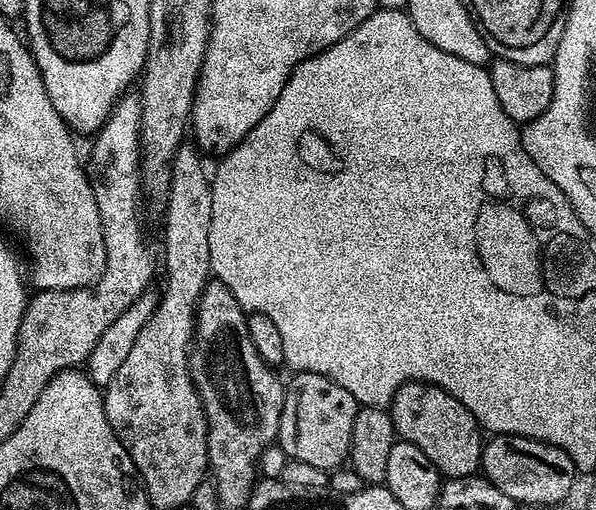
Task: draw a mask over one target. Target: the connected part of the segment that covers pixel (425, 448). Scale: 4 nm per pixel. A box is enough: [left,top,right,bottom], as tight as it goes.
[387,383,483,479]

